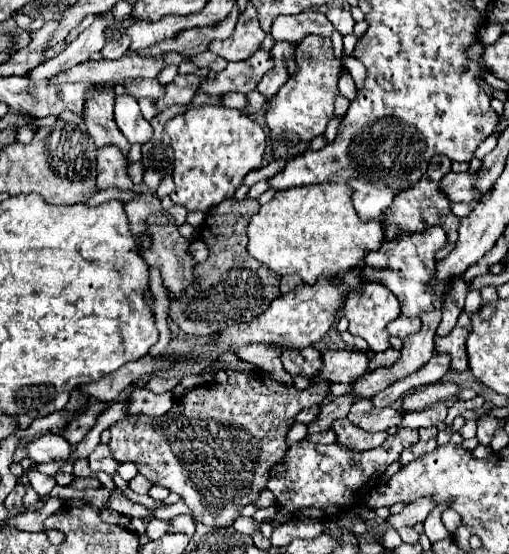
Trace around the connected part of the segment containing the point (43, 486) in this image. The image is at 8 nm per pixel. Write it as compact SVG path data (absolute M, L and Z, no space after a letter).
M29 469L29 471L27 471L27 477L29 477L31 487L33 487L41 497L49 495L51 489L55 487L55 479L53 479L51 475L43 475L43 473L35 471L35 469Z

